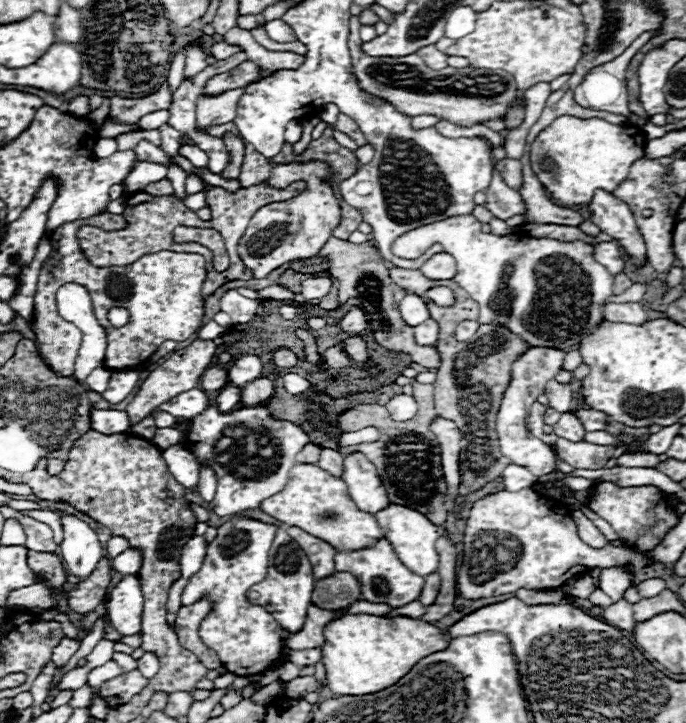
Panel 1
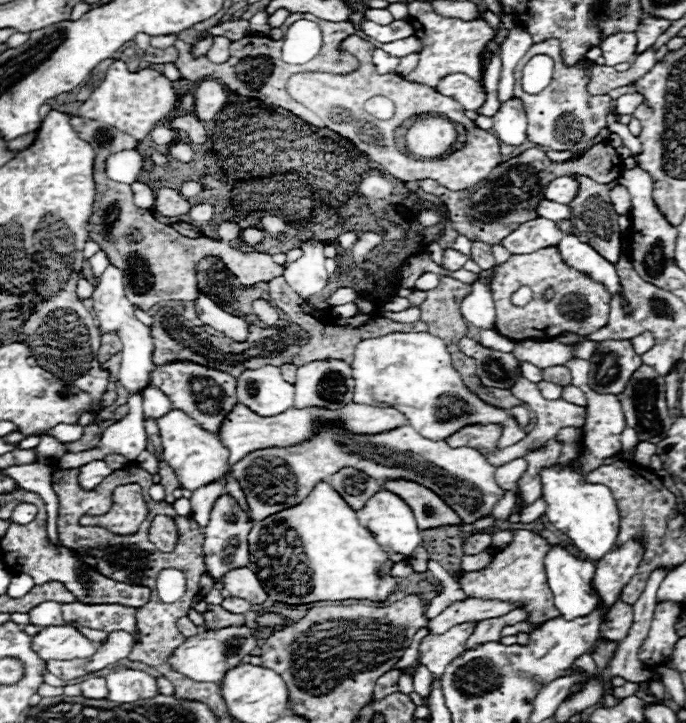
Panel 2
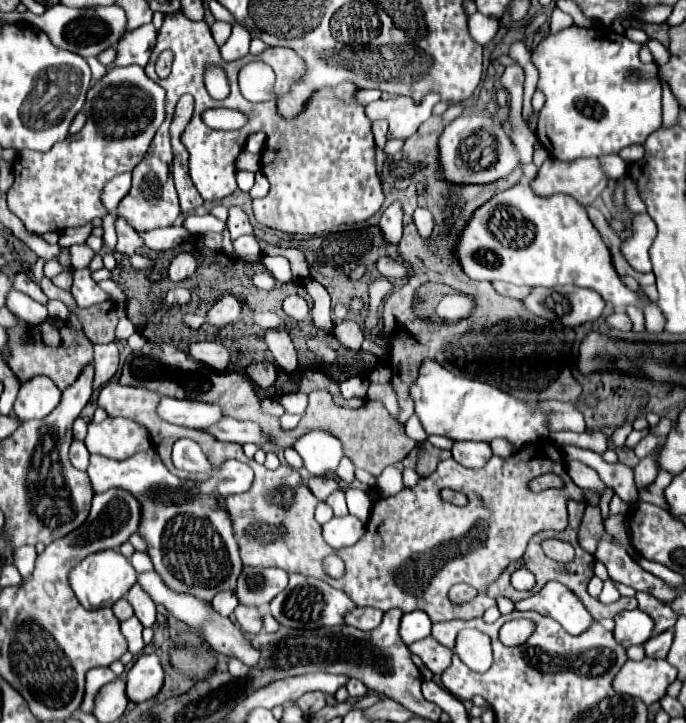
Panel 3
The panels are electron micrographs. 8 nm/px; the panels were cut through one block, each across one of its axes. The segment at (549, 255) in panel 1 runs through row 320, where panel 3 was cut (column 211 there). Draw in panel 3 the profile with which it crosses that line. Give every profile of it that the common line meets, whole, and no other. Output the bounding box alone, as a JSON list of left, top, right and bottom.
[88,450,242,600]

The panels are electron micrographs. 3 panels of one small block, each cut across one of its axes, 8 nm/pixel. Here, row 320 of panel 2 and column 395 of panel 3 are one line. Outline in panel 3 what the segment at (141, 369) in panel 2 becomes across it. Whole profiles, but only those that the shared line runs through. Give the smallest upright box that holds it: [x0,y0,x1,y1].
[372,94,440,140]

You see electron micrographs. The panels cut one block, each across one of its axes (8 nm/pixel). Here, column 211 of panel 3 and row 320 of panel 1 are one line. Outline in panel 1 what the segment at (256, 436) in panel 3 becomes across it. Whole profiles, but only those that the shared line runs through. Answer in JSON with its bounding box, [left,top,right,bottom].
[414,318,438,346]

